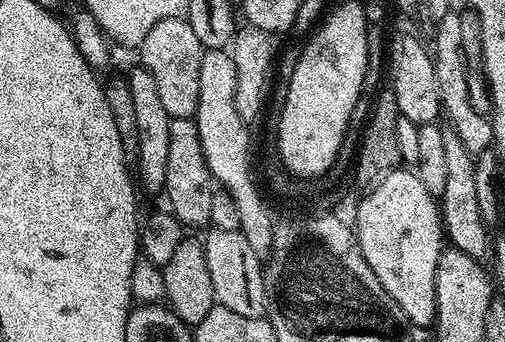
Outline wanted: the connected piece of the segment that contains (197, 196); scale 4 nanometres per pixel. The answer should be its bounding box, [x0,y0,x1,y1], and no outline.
[163,118,217,228]

